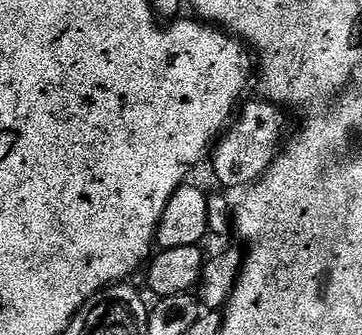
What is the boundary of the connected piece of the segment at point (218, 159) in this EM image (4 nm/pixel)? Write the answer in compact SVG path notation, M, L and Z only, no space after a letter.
M263 99L247 101L243 102L242 112L224 130L210 153L212 173L216 176L217 183L237 191L255 185L263 173L272 166L272 160L282 149L280 132L284 129L284 117L280 113L283 112L270 101Z

